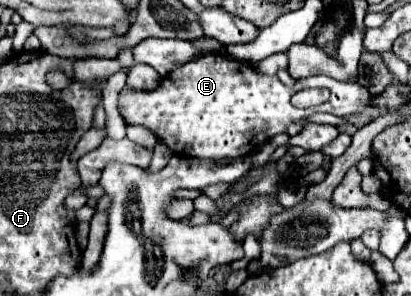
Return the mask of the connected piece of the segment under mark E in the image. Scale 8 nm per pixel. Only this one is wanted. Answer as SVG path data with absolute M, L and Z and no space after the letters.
M204 53L166 75L154 91L124 89L118 103L128 123L148 127L176 155L180 147L180 153L208 161L254 153L264 141L284 133L290 123L304 121L316 111L348 117L372 105L370 91L360 83L344 83L318 75L314 81L308 81L308 87L330 89L330 99L318 107L296 109L290 103L294 89L284 87L278 77L264 75L230 55Z

